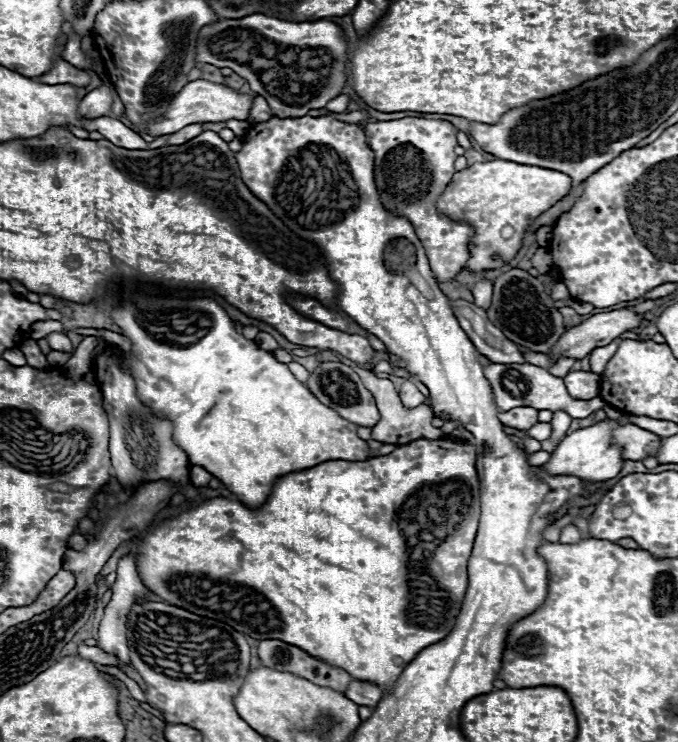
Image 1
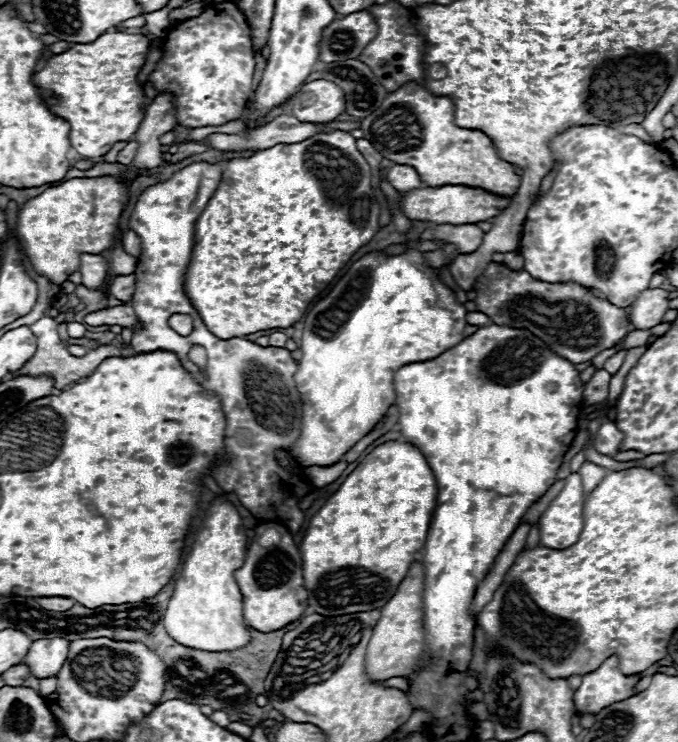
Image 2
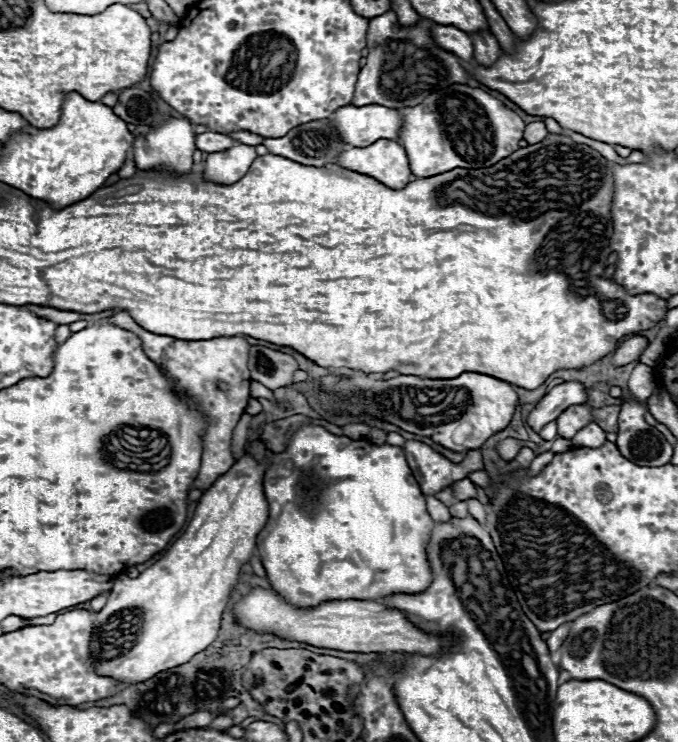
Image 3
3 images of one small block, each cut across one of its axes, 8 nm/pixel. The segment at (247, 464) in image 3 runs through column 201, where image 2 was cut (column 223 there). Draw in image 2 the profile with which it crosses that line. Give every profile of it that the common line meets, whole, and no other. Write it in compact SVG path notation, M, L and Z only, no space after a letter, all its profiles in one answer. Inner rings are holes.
M220 496L210 506L204 524L206 526L196 532L198 538L192 552L184 560L162 624L168 636L186 648L204 652L242 650L252 642L252 636L242 616L242 594L234 580L234 570L244 564L246 532L236 508Z

